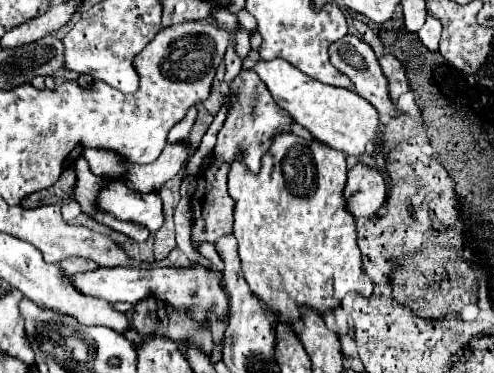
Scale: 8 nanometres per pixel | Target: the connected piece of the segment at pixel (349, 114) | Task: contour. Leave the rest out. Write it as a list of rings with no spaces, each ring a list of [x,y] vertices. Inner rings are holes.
[[[283,59],[275,61],[257,61],[253,67],[259,77],[265,81],[269,87],[275,103],[291,113],[295,123],[303,125],[311,135],[321,141],[327,147],[339,149],[345,155],[359,157],[367,149],[367,143],[379,147],[381,143],[381,121],[379,113],[375,111],[373,105],[369,105],[363,97],[359,97],[355,91],[343,89],[343,87],[333,87],[325,85],[305,73],[301,73],[297,67]]]

